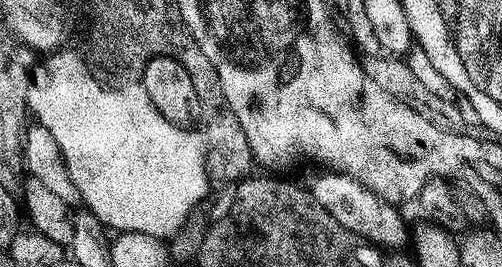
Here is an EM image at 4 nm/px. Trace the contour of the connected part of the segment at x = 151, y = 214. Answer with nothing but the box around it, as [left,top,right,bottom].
[25,48,210,239]

